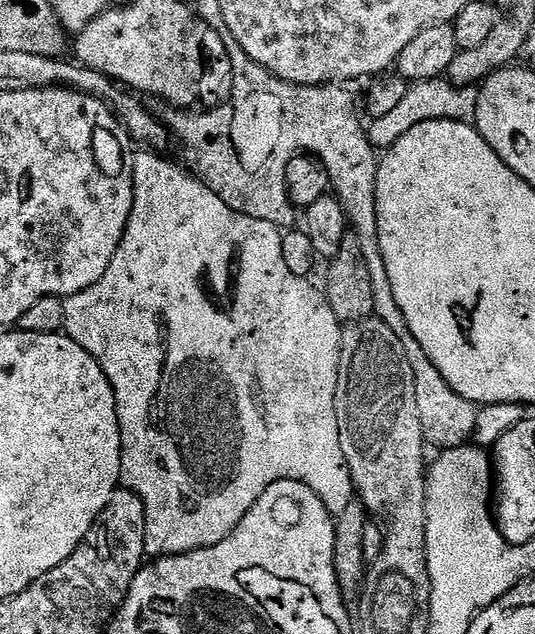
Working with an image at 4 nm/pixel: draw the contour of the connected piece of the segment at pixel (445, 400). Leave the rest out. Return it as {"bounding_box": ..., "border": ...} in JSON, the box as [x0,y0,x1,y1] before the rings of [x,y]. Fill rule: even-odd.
{"bounding_box":[404,338,477,451],"border":[[[405,338],[404,344],[413,369],[416,401],[425,444],[429,448],[436,447],[435,450],[438,451],[463,446],[475,434],[477,406],[468,399],[462,398],[449,386],[448,382],[438,373],[437,367],[426,357],[422,345],[419,345],[416,339]]]}

